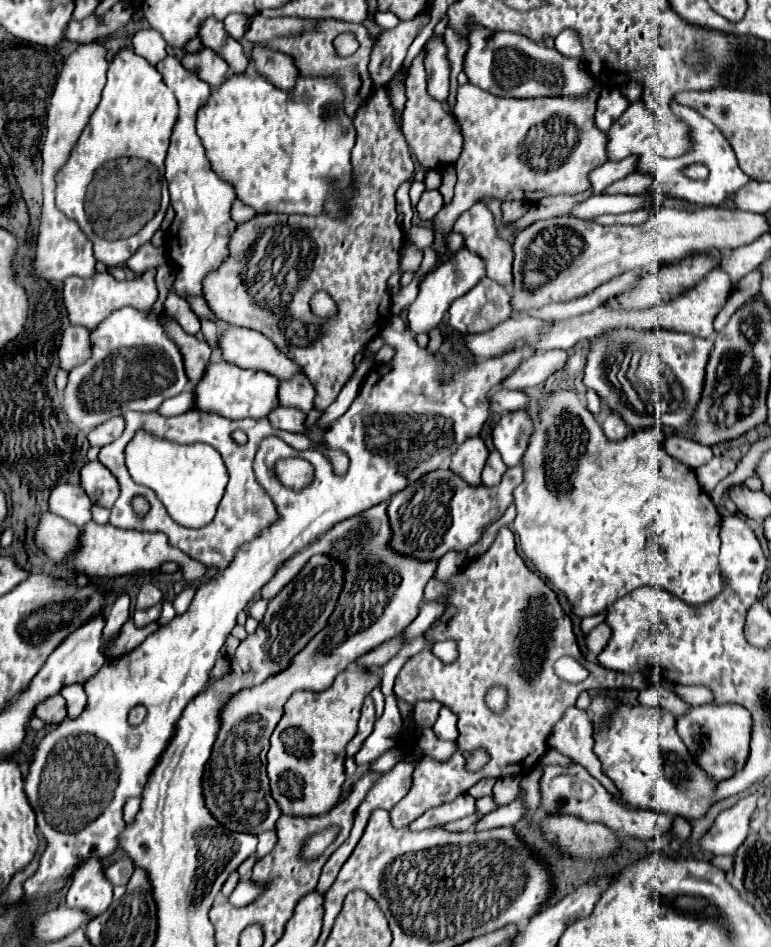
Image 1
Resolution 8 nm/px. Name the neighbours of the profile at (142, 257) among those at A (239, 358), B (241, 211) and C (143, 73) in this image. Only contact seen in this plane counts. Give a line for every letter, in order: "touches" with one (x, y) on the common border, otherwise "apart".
A: apart
B: apart
C: touches (137, 250)

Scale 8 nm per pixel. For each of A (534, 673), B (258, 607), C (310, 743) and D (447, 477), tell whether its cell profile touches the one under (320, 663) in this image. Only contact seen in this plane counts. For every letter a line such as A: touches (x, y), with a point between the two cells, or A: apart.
A: touches (424, 588)
B: touches (263, 598)
C: touches (277, 724)
D: touches (393, 548)

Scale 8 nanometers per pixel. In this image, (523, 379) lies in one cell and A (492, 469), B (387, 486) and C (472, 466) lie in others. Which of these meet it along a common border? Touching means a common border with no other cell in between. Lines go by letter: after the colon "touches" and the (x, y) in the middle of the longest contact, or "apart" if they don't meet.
A: apart
B: touches (515, 368)
C: apart

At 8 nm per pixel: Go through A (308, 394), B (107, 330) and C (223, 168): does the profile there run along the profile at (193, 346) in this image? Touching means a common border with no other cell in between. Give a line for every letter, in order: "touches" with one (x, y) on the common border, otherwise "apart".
A: apart
B: touches (179, 351)
C: apart

